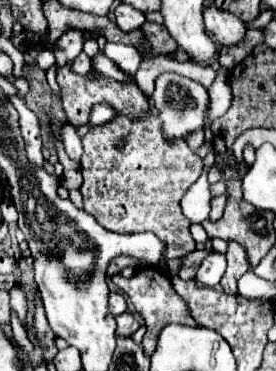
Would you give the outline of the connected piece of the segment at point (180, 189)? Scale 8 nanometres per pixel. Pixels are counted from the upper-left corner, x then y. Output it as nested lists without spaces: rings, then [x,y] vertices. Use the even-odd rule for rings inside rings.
[[[124,115],[106,125],[92,127],[84,137],[80,169],[84,183],[84,211],[114,233],[156,233],[166,243],[164,259],[186,257],[196,249],[188,227],[190,221],[180,209],[180,201],[202,173],[202,159],[190,151],[186,139],[164,139],[160,119],[142,121]]]

